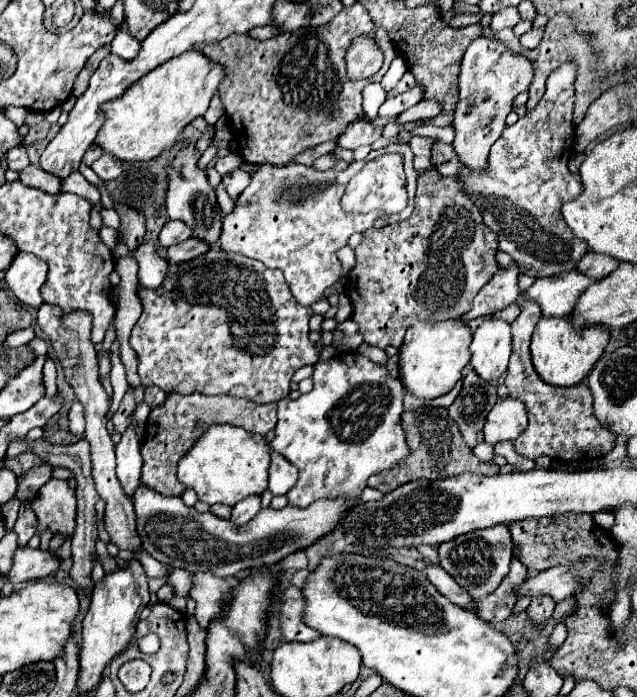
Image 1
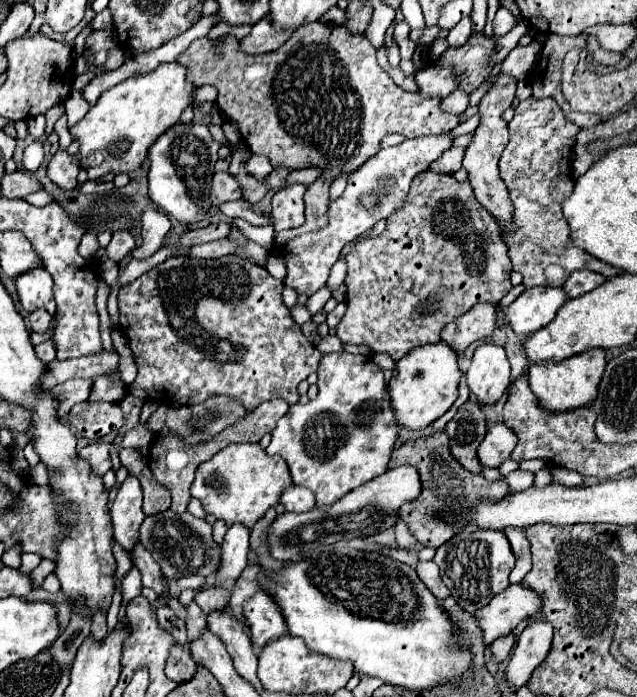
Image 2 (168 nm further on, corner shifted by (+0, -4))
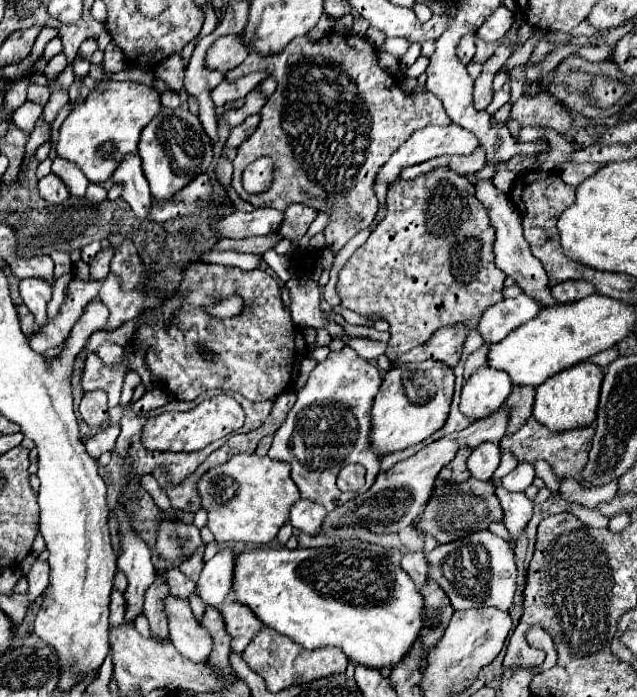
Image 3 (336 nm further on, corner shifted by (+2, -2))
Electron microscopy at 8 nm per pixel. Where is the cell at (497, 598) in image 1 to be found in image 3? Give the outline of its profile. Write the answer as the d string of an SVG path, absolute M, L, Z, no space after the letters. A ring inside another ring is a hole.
M502 483L496 485L496 497L504 509L504 525L510 531L512 539L518 537L518 533L524 531L526 523L532 517L534 503L524 493L510 493L502 487Z

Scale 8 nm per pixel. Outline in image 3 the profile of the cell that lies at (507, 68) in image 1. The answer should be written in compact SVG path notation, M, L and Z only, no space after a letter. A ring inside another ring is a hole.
M478 181L476 183L476 197L488 207L490 211L490 219L492 225L496 229L496 243L494 243L494 255L496 255L496 265L498 269L502 269L508 277L512 277L516 281L516 285L528 295L534 297L534 301L540 301L542 307L552 307L558 305L558 301L554 301L550 287L548 287L548 275L542 267L542 263L532 255L524 235L522 235L522 217L516 209L516 205L508 199L506 193L502 193L500 189L494 187L492 181Z

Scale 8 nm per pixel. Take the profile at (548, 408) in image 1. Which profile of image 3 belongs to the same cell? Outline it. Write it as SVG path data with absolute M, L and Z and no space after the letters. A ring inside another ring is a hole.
M530 417L526 421L526 425L516 435L504 437L500 441L500 447L502 449L510 449L520 463L524 463L524 461L532 463L536 459L544 459L558 477L574 477L574 479L578 479L580 471L584 469L584 465L588 461L588 451L590 451L592 437L594 437L594 427L572 429L572 431L564 431L564 433L552 433L544 425L540 425L534 417Z

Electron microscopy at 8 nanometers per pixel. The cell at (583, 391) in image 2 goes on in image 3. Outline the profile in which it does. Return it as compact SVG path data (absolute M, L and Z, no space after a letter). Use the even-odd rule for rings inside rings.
M578 363L566 371L560 371L556 377L550 377L542 385L536 387L536 399L534 399L534 419L540 425L548 425L550 431L570 431L580 427L590 427L596 419L596 407L600 397L600 385L602 385L604 373L594 363Z

